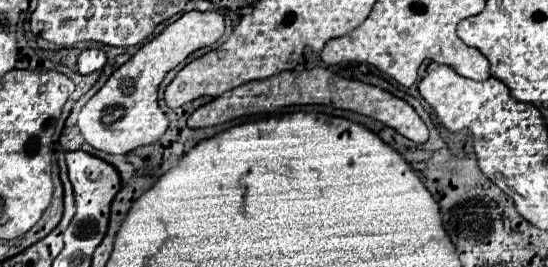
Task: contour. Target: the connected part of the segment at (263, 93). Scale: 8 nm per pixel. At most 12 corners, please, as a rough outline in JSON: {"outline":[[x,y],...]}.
{"outline":[[316,66],[246,82],[190,118],[218,126],[292,104],[330,104],[422,144],[428,128],[394,94]]}

